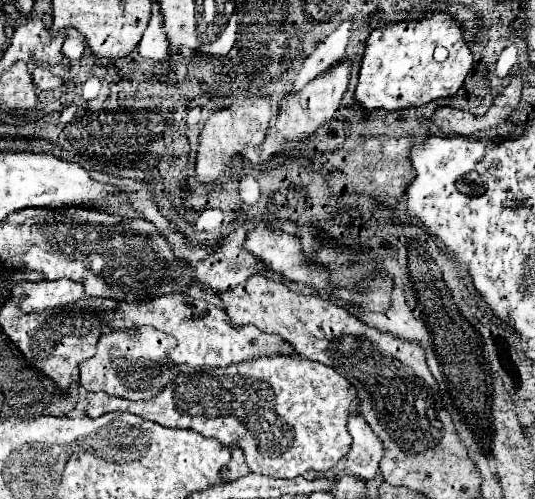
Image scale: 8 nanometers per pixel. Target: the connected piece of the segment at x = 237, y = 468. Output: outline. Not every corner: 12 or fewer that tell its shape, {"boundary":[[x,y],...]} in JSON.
{"boundary":[[231,447],[231,461],[223,475],[239,479],[249,473],[241,449]]}

